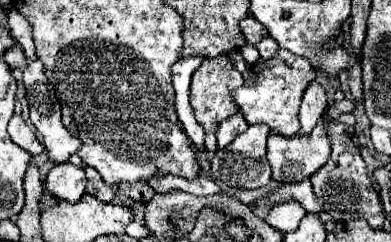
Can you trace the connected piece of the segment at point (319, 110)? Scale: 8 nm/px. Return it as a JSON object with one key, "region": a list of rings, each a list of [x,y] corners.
{"region":[[[317,81],[309,83],[309,87],[305,89],[305,95],[303,95],[303,101],[301,101],[299,133],[311,133],[313,127],[317,125],[317,121],[323,117],[325,107],[327,107],[327,93],[325,93],[323,85],[319,85]]]}

